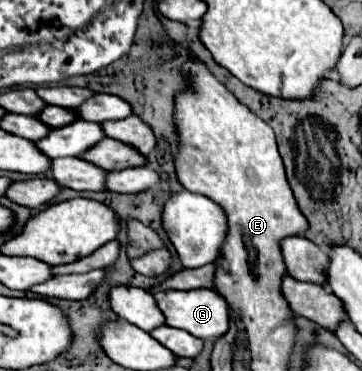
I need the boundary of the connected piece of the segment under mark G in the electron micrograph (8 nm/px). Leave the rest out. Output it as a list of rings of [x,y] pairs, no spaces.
[[[193,289],[193,291],[169,291],[165,299],[159,301],[159,309],[165,313],[167,325],[183,329],[199,339],[219,339],[229,329],[229,303],[217,295],[213,289]]]

